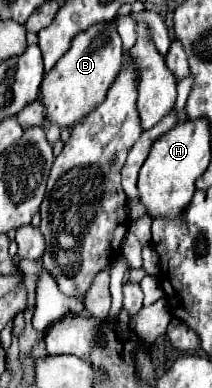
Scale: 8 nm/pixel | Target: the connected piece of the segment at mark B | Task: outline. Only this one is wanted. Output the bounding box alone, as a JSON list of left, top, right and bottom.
[40,19,124,127]

